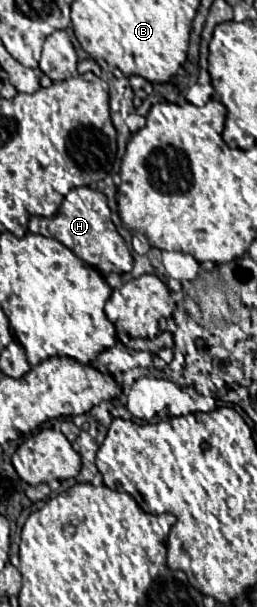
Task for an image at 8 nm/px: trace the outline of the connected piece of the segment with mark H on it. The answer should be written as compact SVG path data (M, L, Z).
M88 186L73 188L60 206L60 211L52 217L32 217L30 219L30 231L54 237L60 243L64 243L70 251L74 251L84 263L98 269L102 275L108 273L128 273L132 269L132 255L128 251L126 241L116 231L110 209L106 205L106 197L102 192Z

